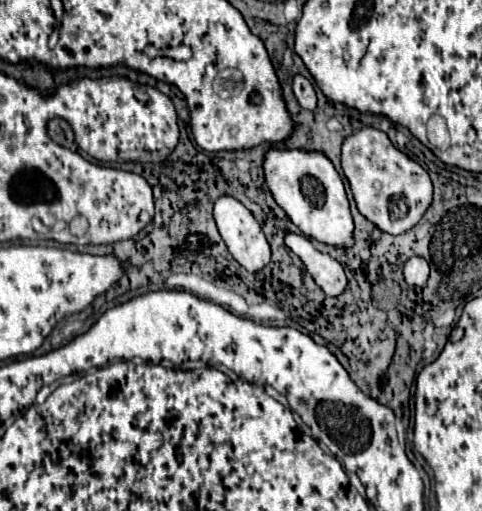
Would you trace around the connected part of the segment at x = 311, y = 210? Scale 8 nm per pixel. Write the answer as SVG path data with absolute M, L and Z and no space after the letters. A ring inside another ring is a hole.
M271 147L263 157L263 175L275 203L287 213L303 235L335 247L353 245L353 217L349 211L349 201L343 181L329 157L325 157L321 151Z

